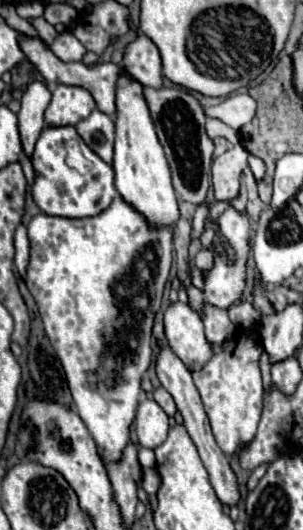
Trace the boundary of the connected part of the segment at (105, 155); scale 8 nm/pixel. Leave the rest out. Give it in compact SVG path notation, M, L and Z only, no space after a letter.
M94 110L86 120L76 124L76 130L90 150L94 150L94 154L98 154L106 164L112 164L116 126L108 114Z

